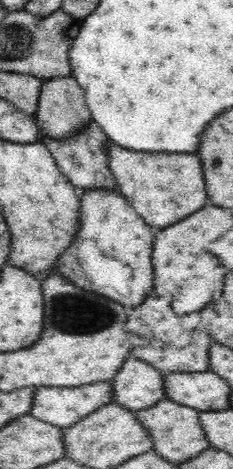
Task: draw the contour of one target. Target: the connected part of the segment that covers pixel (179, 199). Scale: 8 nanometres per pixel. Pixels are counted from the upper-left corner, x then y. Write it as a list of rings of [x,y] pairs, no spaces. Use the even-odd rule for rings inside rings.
[[[108,140],[105,148],[112,174],[117,180],[117,191],[128,200],[139,217],[151,228],[160,229],[171,226],[183,220],[183,217],[190,216],[193,212],[198,212],[205,205],[210,204],[203,167],[195,153],[131,151],[119,147],[119,144],[114,144],[110,140]]]

